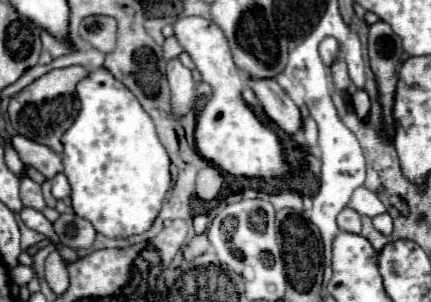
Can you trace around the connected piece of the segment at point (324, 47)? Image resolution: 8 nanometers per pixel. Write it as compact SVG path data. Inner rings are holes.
M332 36L324 38L320 44L320 56L324 64L332 64L332 60L336 60L336 54L338 54L338 40Z

